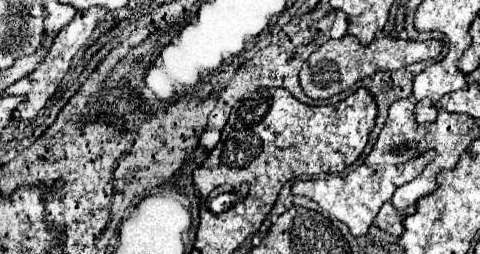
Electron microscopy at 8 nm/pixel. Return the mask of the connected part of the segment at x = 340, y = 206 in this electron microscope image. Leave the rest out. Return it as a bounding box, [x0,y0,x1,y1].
[291,151,435,237]

